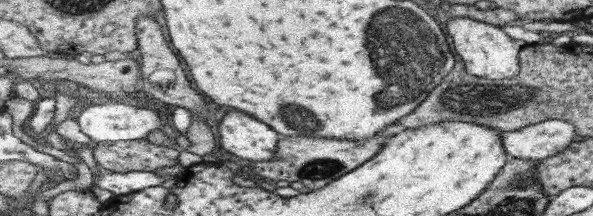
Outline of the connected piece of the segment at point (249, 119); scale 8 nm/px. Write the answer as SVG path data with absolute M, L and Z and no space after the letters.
M232 108L219 126L219 144L229 154L252 162L271 162L277 158L277 148L283 135L265 122Z

